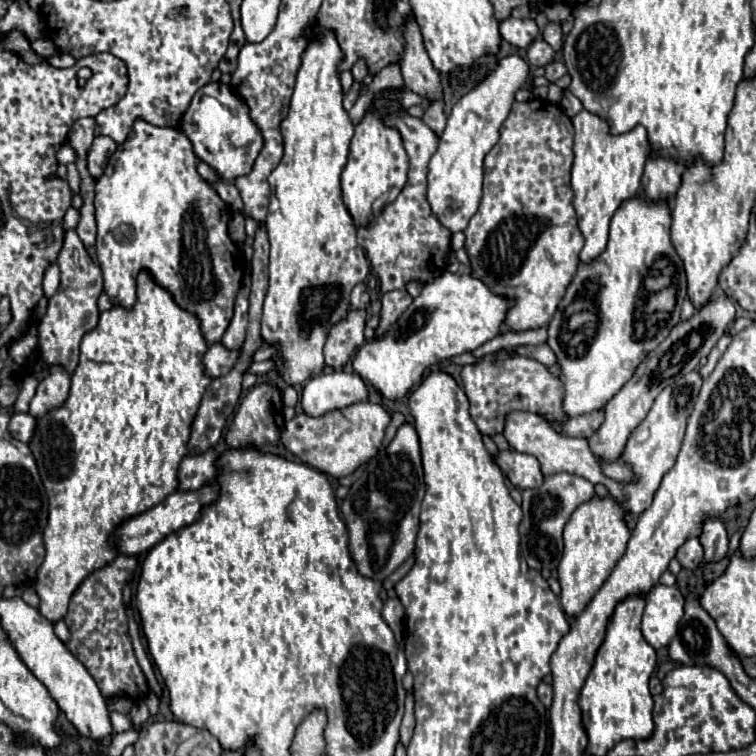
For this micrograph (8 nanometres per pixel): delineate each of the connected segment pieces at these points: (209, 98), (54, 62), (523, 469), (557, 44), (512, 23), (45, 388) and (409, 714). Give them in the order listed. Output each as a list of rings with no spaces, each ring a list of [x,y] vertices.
[[[210,82],[194,94],[186,114],[182,116],[180,128],[192,142],[194,154],[226,182],[248,176],[260,150],[264,148],[264,136],[250,118],[250,108],[230,86],[222,82]]]
[[[56,54],[56,56],[48,58],[48,64],[54,68],[70,68],[76,64],[76,60],[72,56],[66,56],[66,54]]]
[[[500,450],[494,460],[516,488],[520,488],[520,490],[538,488],[538,484],[542,484],[544,476],[542,476],[540,464],[534,456],[522,454],[516,450]]]
[[[548,24],[544,30],[542,30],[542,36],[544,40],[554,48],[554,52],[560,52],[562,50],[562,28],[558,24]]]
[[[508,18],[500,24],[500,34],[506,42],[510,42],[516,48],[528,48],[530,42],[538,36],[538,26],[532,18],[526,20],[516,20]]]
[[[50,368],[50,374],[38,384],[36,396],[30,402],[30,414],[34,418],[44,416],[54,408],[62,408],[70,392],[70,374],[64,368]]]
[[[411,691],[405,699],[405,713],[400,727],[400,741],[405,748],[409,745],[415,727],[414,692]]]

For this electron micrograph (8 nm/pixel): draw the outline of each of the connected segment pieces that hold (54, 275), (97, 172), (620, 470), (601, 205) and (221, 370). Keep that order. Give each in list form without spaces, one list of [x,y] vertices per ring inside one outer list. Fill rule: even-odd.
[[[50,264],[48,270],[44,272],[44,294],[50,298],[58,290],[58,284],[60,284],[58,264]]]
[[[96,136],[96,138],[94,138],[92,150],[90,150],[90,154],[88,154],[88,170],[90,170],[92,178],[98,180],[98,178],[102,176],[110,152],[114,152],[116,148],[118,148],[118,144],[116,144],[114,140],[110,140],[108,136]]]
[[[618,458],[618,460],[612,462],[612,464],[602,464],[602,470],[604,470],[604,474],[606,474],[608,478],[614,478],[614,480],[618,480],[618,482],[626,482],[626,480],[632,480],[632,478],[634,478],[634,474],[630,472],[630,468],[624,464],[622,458]]]
[[[582,110],[572,118],[576,136],[574,136],[574,166],[572,166],[572,192],[574,192],[574,210],[578,214],[578,228],[584,236],[584,248],[580,252],[580,262],[594,262],[608,242],[608,226],[616,210],[626,202],[638,196],[640,178],[648,158],[648,138],[642,126],[634,130],[612,136],[608,124],[598,116]]]
[[[212,344],[202,360],[206,376],[218,378],[218,376],[230,372],[230,368],[236,364],[236,358],[238,358],[238,352],[226,350],[226,348],[222,348],[222,344]]]

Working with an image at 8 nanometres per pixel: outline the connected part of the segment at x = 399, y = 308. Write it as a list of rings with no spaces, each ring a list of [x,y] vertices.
[[[392,290],[386,292],[382,296],[382,320],[380,326],[376,328],[376,336],[380,336],[382,332],[386,332],[386,328],[390,328],[390,324],[394,324],[394,320],[398,320],[398,316],[412,304],[412,296],[406,290]]]

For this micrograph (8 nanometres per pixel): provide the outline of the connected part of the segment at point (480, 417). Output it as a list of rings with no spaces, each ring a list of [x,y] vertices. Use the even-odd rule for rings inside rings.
[[[506,352],[484,356],[478,364],[465,365],[462,368],[461,383],[470,400],[470,416],[482,434],[496,434],[504,428],[504,416],[512,410],[528,410],[536,414],[544,414],[546,418],[558,418],[564,422],[566,436],[590,438],[602,424],[604,412],[592,412],[590,416],[578,416],[574,420],[566,420],[562,416],[562,384],[558,376],[550,374],[546,366],[536,360],[508,356]]]

